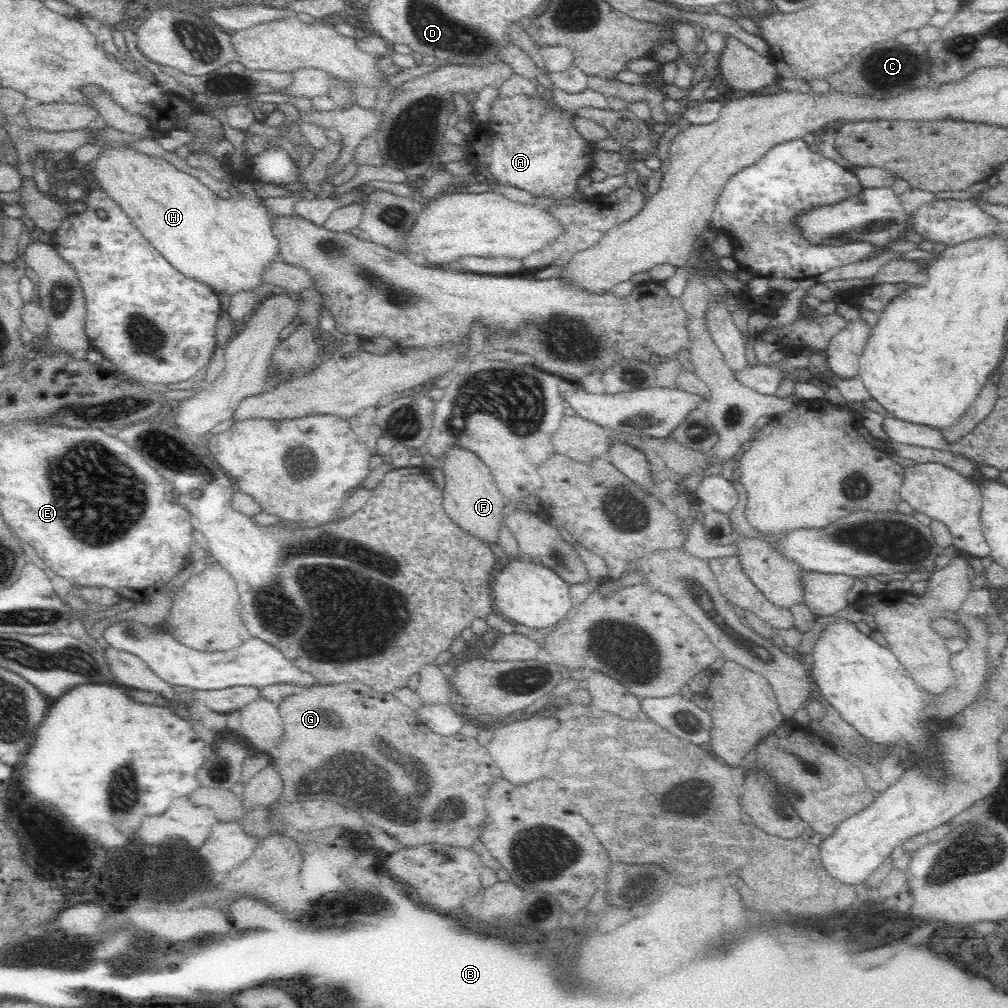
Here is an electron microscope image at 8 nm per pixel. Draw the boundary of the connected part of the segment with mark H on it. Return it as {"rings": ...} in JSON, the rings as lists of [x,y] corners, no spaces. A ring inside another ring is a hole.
{"rings":[[[104,143],[105,149],[97,156],[93,162],[90,162],[92,168],[94,168],[94,176],[100,184],[100,188],[118,203],[118,206],[126,212],[131,218],[132,224],[142,233],[142,236],[176,269],[176,271],[182,273],[187,278],[192,278],[201,284],[206,284],[209,288],[214,290],[214,293],[218,296],[220,294],[228,294],[234,296],[238,292],[244,292],[244,290],[258,290],[260,286],[264,286],[262,281],[262,273],[271,265],[271,262],[279,260],[279,242],[273,233],[273,217],[266,212],[266,208],[260,203],[260,196],[256,195],[252,182],[244,181],[245,176],[239,178],[237,183],[236,196],[230,196],[227,199],[221,199],[216,193],[208,189],[198,179],[183,173],[176,169],[171,163],[162,160],[162,158],[147,156],[146,154],[137,152],[132,148],[127,148],[124,143]],[[243,190],[246,192],[246,196],[240,198],[238,192]]]}

